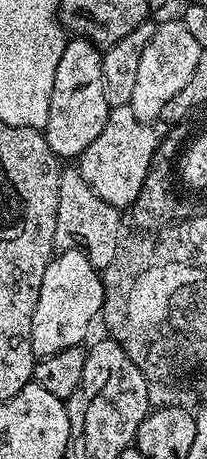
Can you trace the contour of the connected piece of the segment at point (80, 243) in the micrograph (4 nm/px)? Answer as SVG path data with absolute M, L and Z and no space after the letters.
M66 166L59 181L59 209L55 221L54 252L81 251L88 257L93 267L103 269L111 265L115 257L122 230L122 212L116 207L107 205L107 201L103 201L103 197L99 197L99 193L91 189L91 185L83 181L76 166Z

